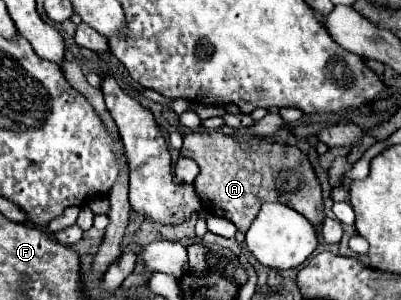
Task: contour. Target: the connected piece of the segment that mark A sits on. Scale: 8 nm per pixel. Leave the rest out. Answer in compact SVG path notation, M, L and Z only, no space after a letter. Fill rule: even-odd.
M189 132L187 136L183 136L183 148L179 154L195 160L199 166L199 174L193 186L201 200L203 210L213 216L231 220L241 232L245 232L251 226L261 204L269 200L295 208L295 212L305 216L315 228L319 228L319 224L325 218L319 180L315 176L315 170L307 154L303 154L297 146L285 146L265 138L237 140L223 132L213 132L213 134ZM283 170L299 172L297 186L293 186L289 180L283 178L283 174L279 174Z

